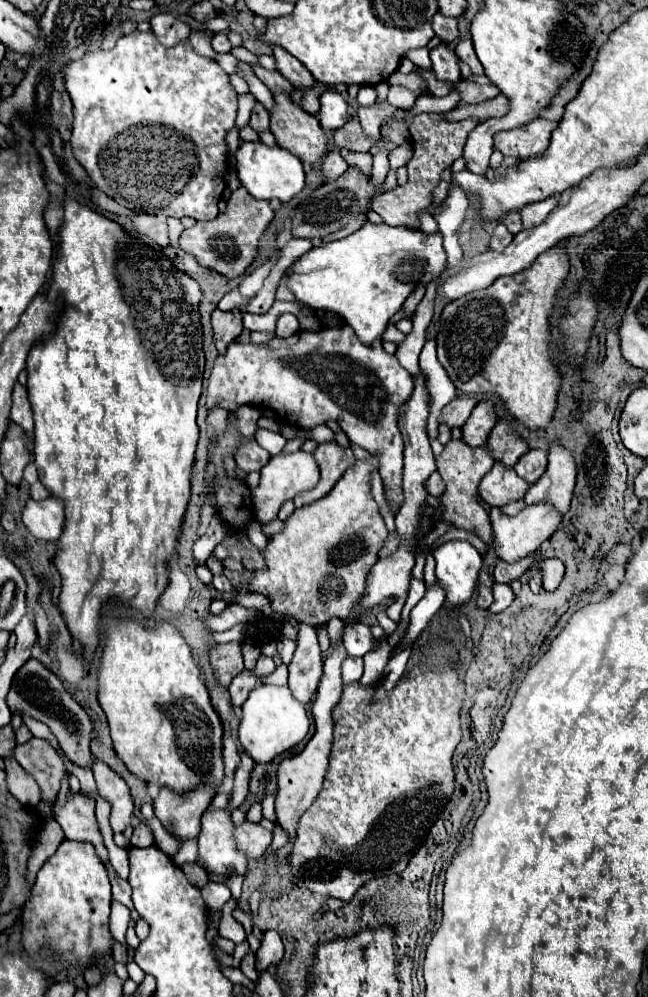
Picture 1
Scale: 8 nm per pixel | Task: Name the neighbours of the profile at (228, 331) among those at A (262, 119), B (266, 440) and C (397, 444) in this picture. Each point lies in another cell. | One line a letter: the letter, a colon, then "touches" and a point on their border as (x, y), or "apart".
A: apart
B: apart
C: touches (227, 347)

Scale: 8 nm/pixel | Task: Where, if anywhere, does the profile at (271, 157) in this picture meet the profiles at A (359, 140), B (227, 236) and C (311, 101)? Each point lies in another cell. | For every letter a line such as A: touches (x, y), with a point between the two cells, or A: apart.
A: apart
B: touches (253, 196)
C: apart

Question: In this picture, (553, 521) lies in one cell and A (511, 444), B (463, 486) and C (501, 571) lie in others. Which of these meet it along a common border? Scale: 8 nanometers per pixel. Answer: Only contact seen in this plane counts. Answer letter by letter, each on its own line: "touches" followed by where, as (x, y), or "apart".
A: apart
B: touches (490, 526)
C: touches (517, 559)

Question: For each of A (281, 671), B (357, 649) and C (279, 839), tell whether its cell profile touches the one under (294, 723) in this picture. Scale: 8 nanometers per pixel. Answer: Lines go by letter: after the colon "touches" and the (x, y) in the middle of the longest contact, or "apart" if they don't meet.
A: touches (274, 684)
B: apart
C: apart

